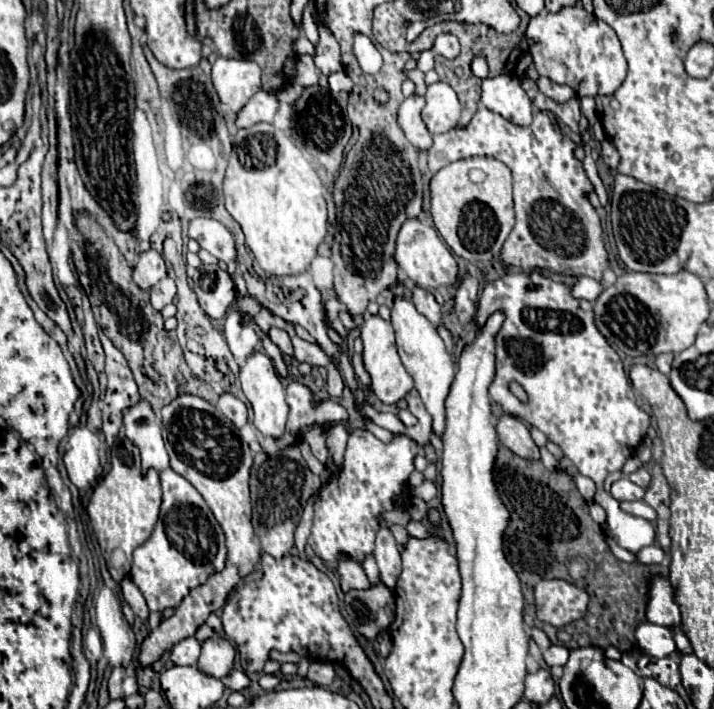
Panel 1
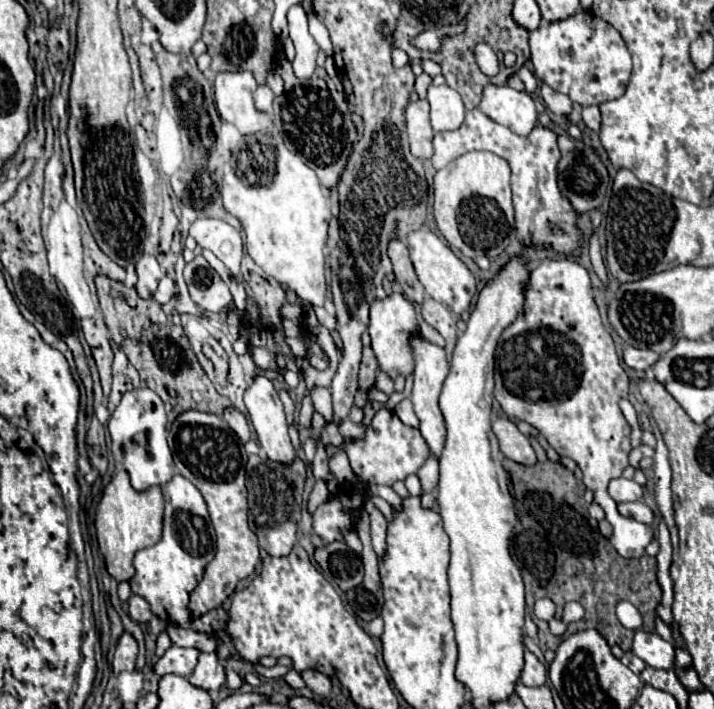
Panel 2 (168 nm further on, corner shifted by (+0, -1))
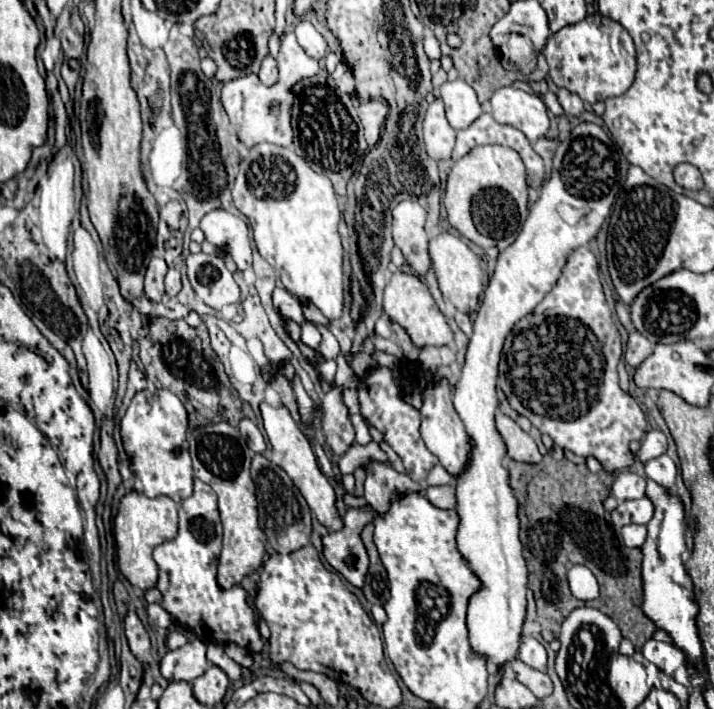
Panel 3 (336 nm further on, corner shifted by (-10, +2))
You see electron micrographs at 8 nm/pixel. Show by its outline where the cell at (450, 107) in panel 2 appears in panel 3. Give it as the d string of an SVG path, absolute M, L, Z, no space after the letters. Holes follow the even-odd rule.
M447 81L441 85L441 99L445 103L447 121L453 129L465 129L469 127L479 115L481 105L477 101L477 95L473 87L469 87L465 81Z

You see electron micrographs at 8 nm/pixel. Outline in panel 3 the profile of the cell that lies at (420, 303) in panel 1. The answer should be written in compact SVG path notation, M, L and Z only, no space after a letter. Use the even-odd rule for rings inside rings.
M403 201L393 209L393 241L401 249L407 265L419 277L425 277L431 267L423 225L425 209L419 203Z

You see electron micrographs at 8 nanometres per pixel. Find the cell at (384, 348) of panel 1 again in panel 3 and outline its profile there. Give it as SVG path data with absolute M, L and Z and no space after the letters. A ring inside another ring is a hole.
M401 271L393 273L391 281L385 287L385 295L383 295L383 313L391 323L401 325L405 329L405 333L409 335L411 343L417 349L423 349L429 345L441 347L441 345L447 345L453 341L453 333L451 333L445 317L439 313L427 285L415 275L405 275Z

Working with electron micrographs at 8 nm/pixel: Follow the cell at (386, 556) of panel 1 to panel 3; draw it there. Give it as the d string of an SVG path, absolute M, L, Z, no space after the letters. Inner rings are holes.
M377 461L367 463L367 479L365 479L365 499L371 509L375 509L381 517L387 509L387 489L405 489L405 485L413 485L413 481L407 475L393 477L393 469L387 469L385 465Z

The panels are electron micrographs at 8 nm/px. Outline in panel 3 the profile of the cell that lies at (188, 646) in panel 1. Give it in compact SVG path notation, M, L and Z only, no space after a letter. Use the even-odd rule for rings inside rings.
M191 639L177 651L167 651L161 659L161 675L169 681L193 681L209 667L205 651L207 645L201 639Z

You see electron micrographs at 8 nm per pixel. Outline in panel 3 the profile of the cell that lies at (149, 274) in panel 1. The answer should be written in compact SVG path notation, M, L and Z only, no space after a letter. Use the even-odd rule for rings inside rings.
M153 257L149 261L145 273L145 295L151 301L161 301L165 273L167 273L167 263L161 257Z

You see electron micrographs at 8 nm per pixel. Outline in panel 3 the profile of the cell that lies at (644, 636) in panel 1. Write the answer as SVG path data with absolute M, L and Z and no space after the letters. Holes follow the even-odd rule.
M649 639L643 645L643 655L649 663L657 665L663 673L673 675L677 667L685 665L685 655L679 647L675 647L673 643L663 643L663 641L655 641Z

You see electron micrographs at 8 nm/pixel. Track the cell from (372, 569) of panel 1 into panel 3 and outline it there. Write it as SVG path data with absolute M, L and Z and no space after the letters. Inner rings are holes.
M261 403L261 417L263 417L263 425L265 425L265 431L267 431L267 437L269 437L269 443L275 451L279 451L283 455L283 461L281 461L281 467L287 471L287 475L293 479L293 483L299 487L301 495L305 497L305 501L309 503L311 511L315 513L315 517L331 527L332 531L339 531L343 528L343 521L337 519L337 511L333 507L335 503L335 491L333 491L333 485L327 481L327 477L321 473L319 465L317 465L317 457L309 445L309 439L305 437L305 433L301 431L301 427L293 421L289 409L285 405L269 405L269 403Z

